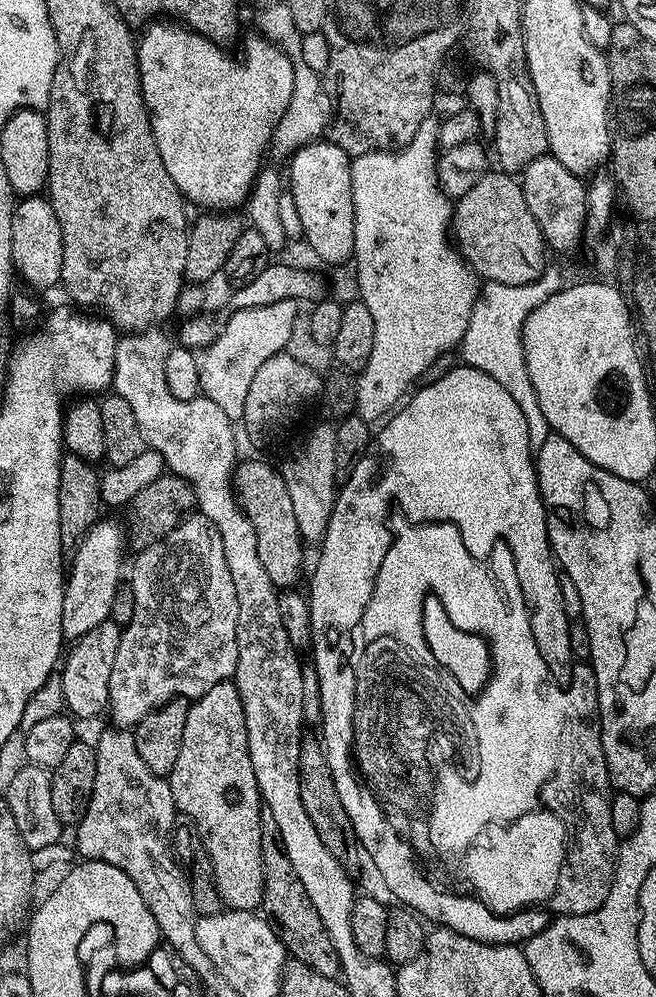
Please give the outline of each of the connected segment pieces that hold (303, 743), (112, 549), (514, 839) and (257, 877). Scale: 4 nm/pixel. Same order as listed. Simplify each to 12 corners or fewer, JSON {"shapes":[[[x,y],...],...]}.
{"shapes":[[[301,735],[302,806],[363,895],[389,895],[334,790],[321,737]],[[98,522],[71,557],[62,634],[111,617],[122,583],[121,527]],[[546,807],[470,852],[471,895],[500,916],[555,894],[568,838]],[[235,683],[189,707],[170,790],[225,909],[264,899],[262,801]]]}

